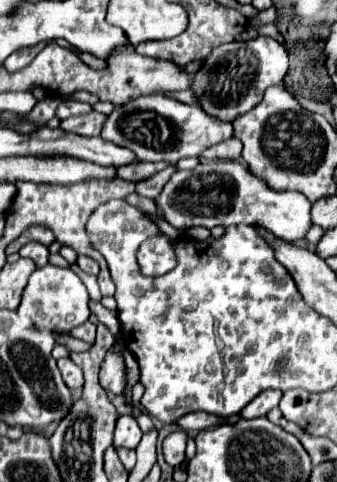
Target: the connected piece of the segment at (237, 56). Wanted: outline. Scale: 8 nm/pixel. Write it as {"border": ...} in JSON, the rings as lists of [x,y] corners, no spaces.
{"border":[[[258,36],[254,40],[228,42],[214,48],[204,58],[204,66],[196,74],[192,90],[198,94],[202,108],[208,114],[232,122],[240,114],[254,108],[262,100],[266,88],[280,84],[286,72],[288,72],[286,48],[270,36]]]}

